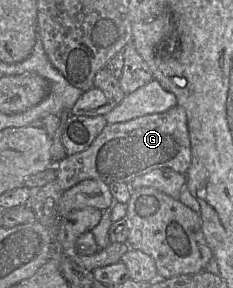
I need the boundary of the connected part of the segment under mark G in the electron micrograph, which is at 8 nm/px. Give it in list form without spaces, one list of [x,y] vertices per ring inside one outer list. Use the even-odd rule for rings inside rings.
[[[176,105],[162,112],[126,122],[107,124],[84,151],[54,161],[59,187],[66,191],[86,179],[129,184],[136,177],[158,168],[186,173],[191,164],[191,145],[185,109]]]

